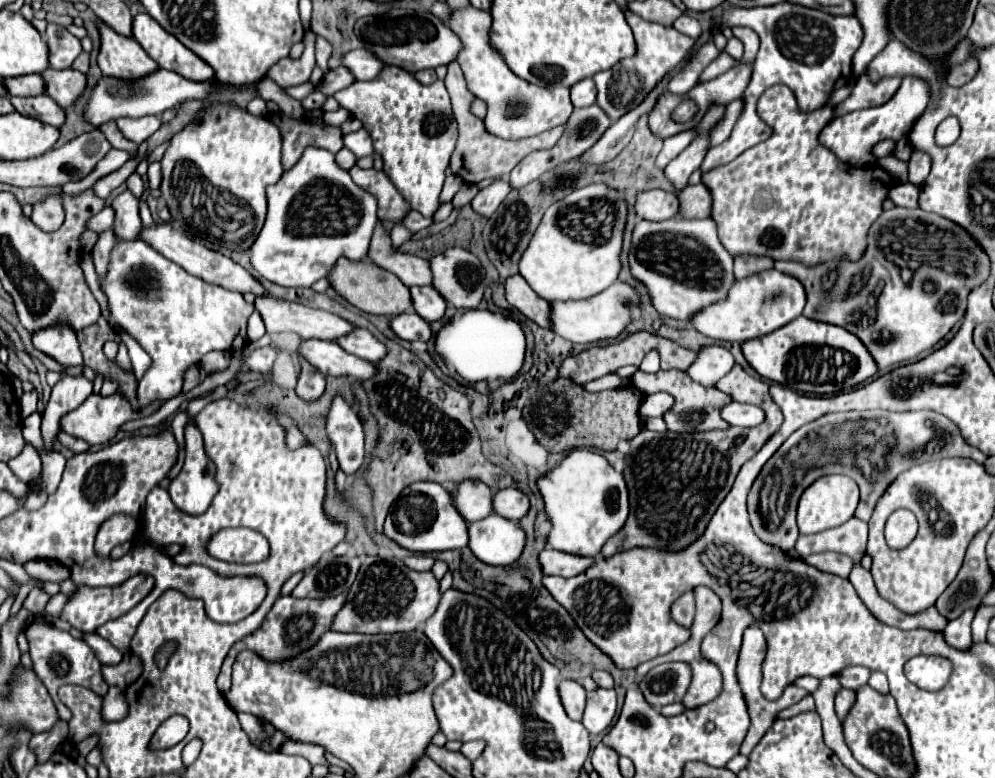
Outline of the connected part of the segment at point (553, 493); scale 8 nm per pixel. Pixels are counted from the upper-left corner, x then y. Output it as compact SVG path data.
M570 451L556 469L538 479L538 487L546 503L546 513L552 521L548 543L558 551L596 557L604 543L616 535L628 519L630 501L624 475L594 451Z

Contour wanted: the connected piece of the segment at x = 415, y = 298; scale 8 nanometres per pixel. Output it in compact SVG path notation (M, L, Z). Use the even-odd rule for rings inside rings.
M412 287L412 303L416 313L426 319L428 323L432 321L440 321L446 313L446 303L444 297L438 295L438 291L434 287Z

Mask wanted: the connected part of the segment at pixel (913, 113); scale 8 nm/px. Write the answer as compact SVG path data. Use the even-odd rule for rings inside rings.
M906 77L902 79L902 85L894 93L894 97L872 109L862 109L862 111L852 111L842 117L834 117L822 131L820 131L820 143L828 147L840 161L852 165L852 167L872 167L876 163L876 157L872 155L872 147L884 139L900 141L910 133L910 127L914 121L922 115L922 111L928 105L930 97L930 87L916 79L916 77Z

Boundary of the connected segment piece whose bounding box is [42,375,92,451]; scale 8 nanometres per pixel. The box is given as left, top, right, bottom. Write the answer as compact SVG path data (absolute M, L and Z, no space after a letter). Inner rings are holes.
M64 375L54 387L46 411L42 413L42 441L44 449L54 449L54 439L60 431L60 417L82 405L92 395L92 381L80 375Z

